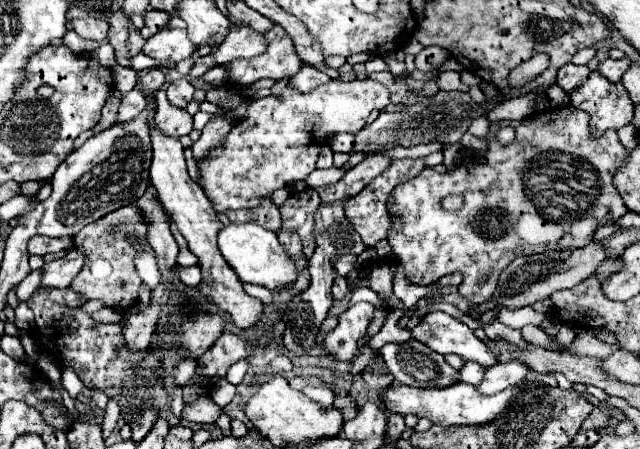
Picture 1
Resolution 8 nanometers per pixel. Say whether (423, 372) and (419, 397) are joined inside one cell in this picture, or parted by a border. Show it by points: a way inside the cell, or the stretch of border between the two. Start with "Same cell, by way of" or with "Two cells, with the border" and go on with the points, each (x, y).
Two cells, with the border (394, 384), (414, 386), (417, 388), (446, 388), (447, 386), (456, 384), (458, 382)

